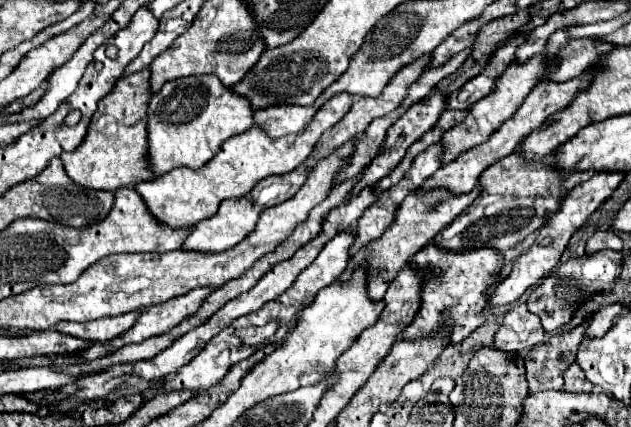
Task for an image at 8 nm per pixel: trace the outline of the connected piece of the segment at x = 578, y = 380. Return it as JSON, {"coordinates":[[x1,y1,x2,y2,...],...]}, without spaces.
{"coordinates":[[567,368,565,370,565,392,591,392,593,384,585,378,581,368]]}

